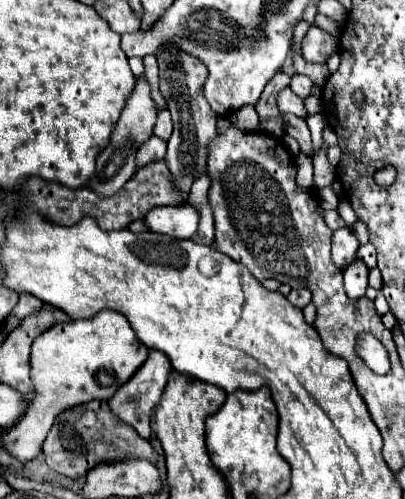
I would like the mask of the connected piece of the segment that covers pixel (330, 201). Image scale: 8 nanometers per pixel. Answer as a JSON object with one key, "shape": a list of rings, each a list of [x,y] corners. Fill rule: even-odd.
{"shape":[[[327,186],[326,188],[320,191],[321,201],[320,206],[324,209],[324,211],[336,209],[339,204],[339,198],[337,194],[333,191],[331,186]]]}

